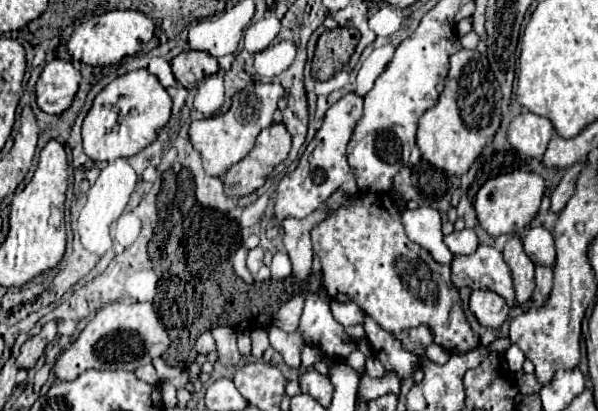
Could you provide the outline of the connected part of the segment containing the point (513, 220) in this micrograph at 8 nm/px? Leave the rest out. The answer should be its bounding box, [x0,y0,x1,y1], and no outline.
[474,169,546,237]

